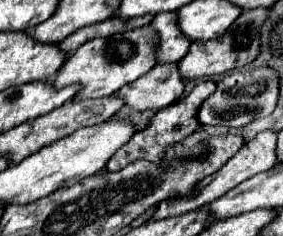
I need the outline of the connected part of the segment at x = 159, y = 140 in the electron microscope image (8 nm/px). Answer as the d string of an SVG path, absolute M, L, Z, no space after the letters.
M201 82L201 84L197 84L197 86L193 88L193 92L191 92L187 98L181 98L181 100L177 100L175 104L171 104L171 106L159 110L159 112L155 114L155 118L151 120L149 128L137 132L137 134L131 138L129 144L121 146L121 148L115 152L115 156L109 160L107 168L115 172L115 170L125 168L125 166L131 164L133 160L139 160L139 158L149 160L149 162L153 162L153 164L161 164L163 152L165 152L167 146L179 142L181 138L189 136L191 132L195 132L195 130L201 126L201 124L197 124L197 110L199 110L201 102L203 102L209 94L213 94L213 90L215 90L215 82Z

